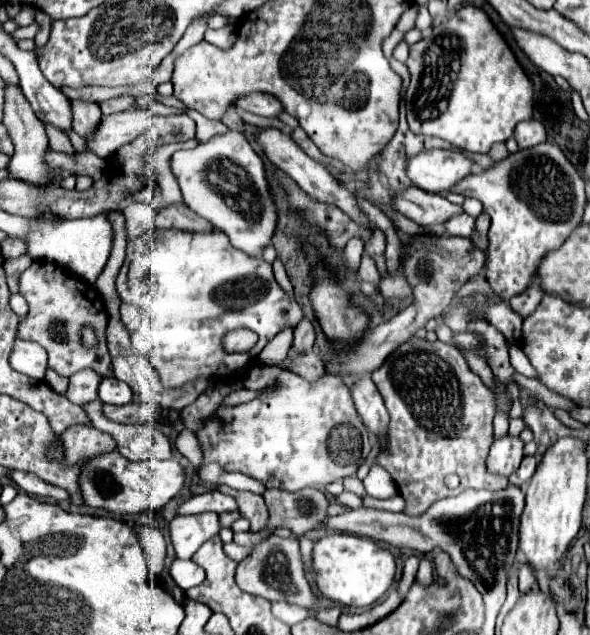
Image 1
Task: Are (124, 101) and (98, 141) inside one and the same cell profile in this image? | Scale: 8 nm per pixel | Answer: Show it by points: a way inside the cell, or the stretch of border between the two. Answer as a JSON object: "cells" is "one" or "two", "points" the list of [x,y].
{"cells":"two","points":[[103,115],[119,113],[120,111],[125,111],[136,107]]}

